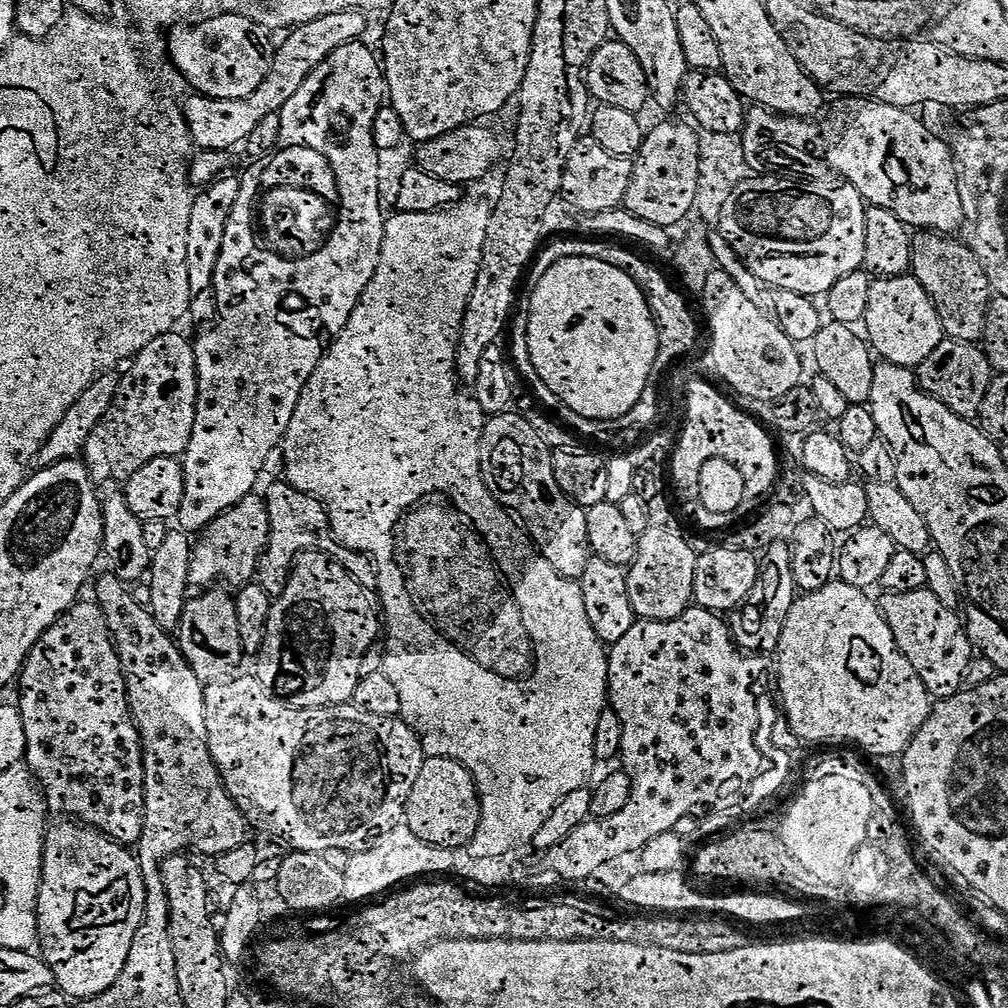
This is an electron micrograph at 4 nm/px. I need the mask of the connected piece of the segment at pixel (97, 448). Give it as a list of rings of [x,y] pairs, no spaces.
[[[173,330],[154,338],[154,342],[150,342],[150,346],[143,348],[127,365],[128,373],[119,377],[116,397],[112,399],[110,410],[106,410],[106,418],[94,426],[94,434],[90,434],[82,453],[88,473],[97,485],[111,485],[111,480],[126,482],[135,472],[142,470],[146,462],[167,456],[180,458],[187,450],[196,417],[196,350],[191,339],[187,340],[178,333]]]

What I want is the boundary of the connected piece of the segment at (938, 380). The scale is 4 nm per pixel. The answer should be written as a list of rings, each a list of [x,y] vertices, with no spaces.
[[[945,339],[944,343],[922,362],[918,369],[918,384],[928,395],[940,400],[954,414],[964,420],[975,421],[980,415],[983,398],[994,377],[994,369],[983,347],[976,344],[961,344]]]

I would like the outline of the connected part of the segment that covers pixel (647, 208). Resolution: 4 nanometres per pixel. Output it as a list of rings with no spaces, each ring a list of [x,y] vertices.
[[[656,124],[647,129],[640,151],[634,157],[630,186],[624,195],[623,207],[628,211],[669,230],[675,229],[675,224],[687,221],[698,191],[699,138],[697,129],[688,124]]]

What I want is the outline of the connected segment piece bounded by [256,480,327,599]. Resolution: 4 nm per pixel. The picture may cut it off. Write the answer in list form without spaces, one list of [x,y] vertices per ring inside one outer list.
[[[276,480],[268,485],[264,499],[271,530],[266,550],[259,560],[256,582],[266,590],[268,596],[276,599],[285,592],[295,560],[306,551],[318,549],[319,541],[325,541],[326,510],[320,500],[297,490],[287,481]]]

